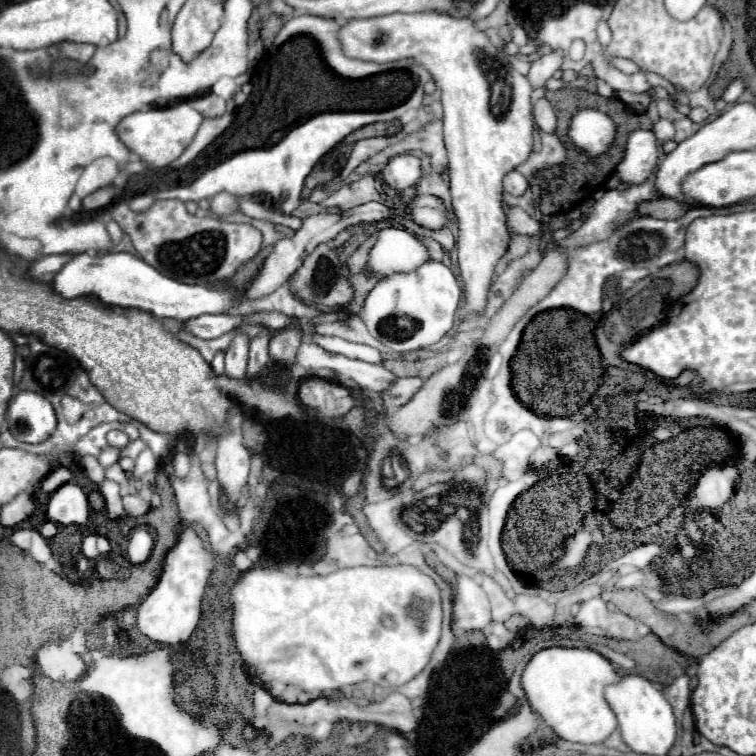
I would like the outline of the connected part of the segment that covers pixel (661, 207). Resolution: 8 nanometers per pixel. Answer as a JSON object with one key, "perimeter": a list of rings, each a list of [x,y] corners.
{"perimeter":[[[651,199],[651,201],[643,201],[637,207],[637,217],[649,215],[649,217],[657,217],[657,219],[677,219],[687,211],[689,203],[683,205],[669,205],[669,199]]]}

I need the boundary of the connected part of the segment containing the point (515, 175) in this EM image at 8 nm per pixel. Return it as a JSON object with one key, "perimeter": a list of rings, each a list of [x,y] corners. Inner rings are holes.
{"perimeter":[[[509,171],[505,175],[505,179],[503,179],[503,187],[511,195],[523,195],[527,191],[529,183],[527,183],[527,179],[519,171]]]}

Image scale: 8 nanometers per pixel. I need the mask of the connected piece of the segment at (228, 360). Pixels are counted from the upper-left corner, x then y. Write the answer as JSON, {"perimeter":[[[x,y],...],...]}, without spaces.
{"perimeter":[[[237,335],[227,353],[225,353],[225,375],[231,379],[245,379],[247,369],[247,351],[249,351],[249,339],[245,335]]]}

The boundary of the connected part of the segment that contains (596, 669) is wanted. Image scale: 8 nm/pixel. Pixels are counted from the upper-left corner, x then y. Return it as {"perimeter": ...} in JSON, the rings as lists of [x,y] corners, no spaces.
{"perimeter":[[[549,647],[535,653],[521,675],[521,685],[533,711],[539,713],[561,739],[583,745],[603,743],[617,729],[617,717],[605,701],[605,687],[617,681],[621,681],[619,671],[603,655],[591,649],[565,647]]]}

